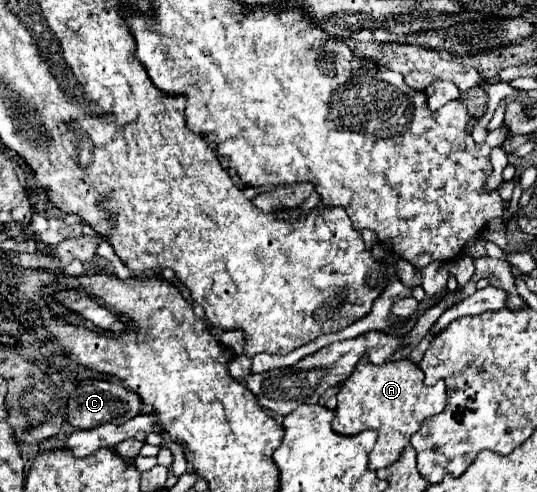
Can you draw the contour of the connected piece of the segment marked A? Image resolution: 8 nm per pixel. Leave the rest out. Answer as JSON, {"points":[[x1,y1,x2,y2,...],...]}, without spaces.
{"points":[[364,358,364,360,360,360,360,364,352,372,352,376,342,384,336,398,338,398,338,408,336,408,336,418,332,422,332,428,338,434,352,436,352,434,358,434,358,432,368,430,368,428,378,430,376,446,370,452,370,468,378,470,378,468,384,468,386,464,392,464,394,460,398,460,402,448,410,442,410,436,420,428,420,424,426,418,444,410,444,406,446,406,446,386,444,386,444,380,438,380,434,386,424,386,424,372,410,358,386,362,386,364,380,364,380,366,376,366,368,358]]}

